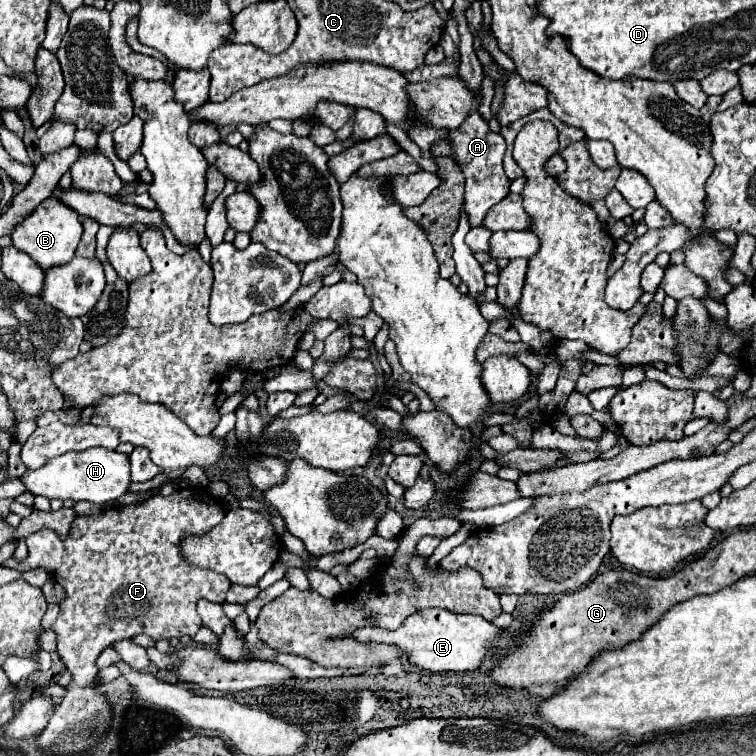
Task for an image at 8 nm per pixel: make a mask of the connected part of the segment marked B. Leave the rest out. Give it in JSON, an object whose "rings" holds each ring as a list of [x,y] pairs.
{"rings":[[[50,196],[22,224],[14,228],[12,242],[20,252],[28,254],[42,270],[50,270],[68,264],[74,258],[76,248],[80,244],[80,236],[82,236],[80,214],[70,206],[66,206],[64,202],[60,202],[56,196]]]}

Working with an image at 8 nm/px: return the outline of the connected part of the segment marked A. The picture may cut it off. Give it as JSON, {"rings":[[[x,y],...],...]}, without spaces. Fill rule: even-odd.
{"rings":[[[476,112],[470,114],[464,124],[460,124],[456,130],[450,132],[450,146],[452,146],[452,156],[456,164],[462,168],[464,178],[466,178],[466,202],[464,210],[468,214],[468,222],[472,228],[482,226],[488,210],[502,202],[510,194],[510,184],[512,180],[506,176],[502,158],[504,158],[504,138],[500,134],[494,134],[488,128],[488,122]]]}

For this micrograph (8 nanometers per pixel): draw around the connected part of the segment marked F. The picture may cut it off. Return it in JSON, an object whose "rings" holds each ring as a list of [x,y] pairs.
{"rings":[[[176,488],[170,496],[152,496],[140,504],[132,506],[116,506],[106,508],[98,516],[76,516],[66,538],[60,538],[54,530],[40,530],[26,538],[28,558],[24,562],[16,562],[14,558],[6,560],[4,566],[16,568],[20,572],[30,568],[44,568],[52,572],[54,580],[66,590],[66,600],[60,604],[60,614],[52,626],[58,636],[58,654],[64,666],[74,674],[74,680],[68,686],[68,694],[62,698],[60,706],[54,712],[54,718],[42,730],[38,738],[38,746],[44,750],[52,750],[52,742],[72,742],[72,738],[96,738],[106,732],[112,710],[104,698],[94,688],[94,678],[98,674],[94,660],[98,654],[116,640],[132,638],[134,634],[148,634],[154,640],[170,640],[170,638],[192,638],[202,628],[202,620],[196,612],[196,602],[200,598],[208,598],[214,602],[224,602],[226,592],[230,588],[228,578],[224,574],[216,574],[212,570],[202,570],[188,566],[180,558],[178,542],[184,534],[202,534],[210,530],[224,518],[224,508],[220,502],[210,498],[204,488]]]}

